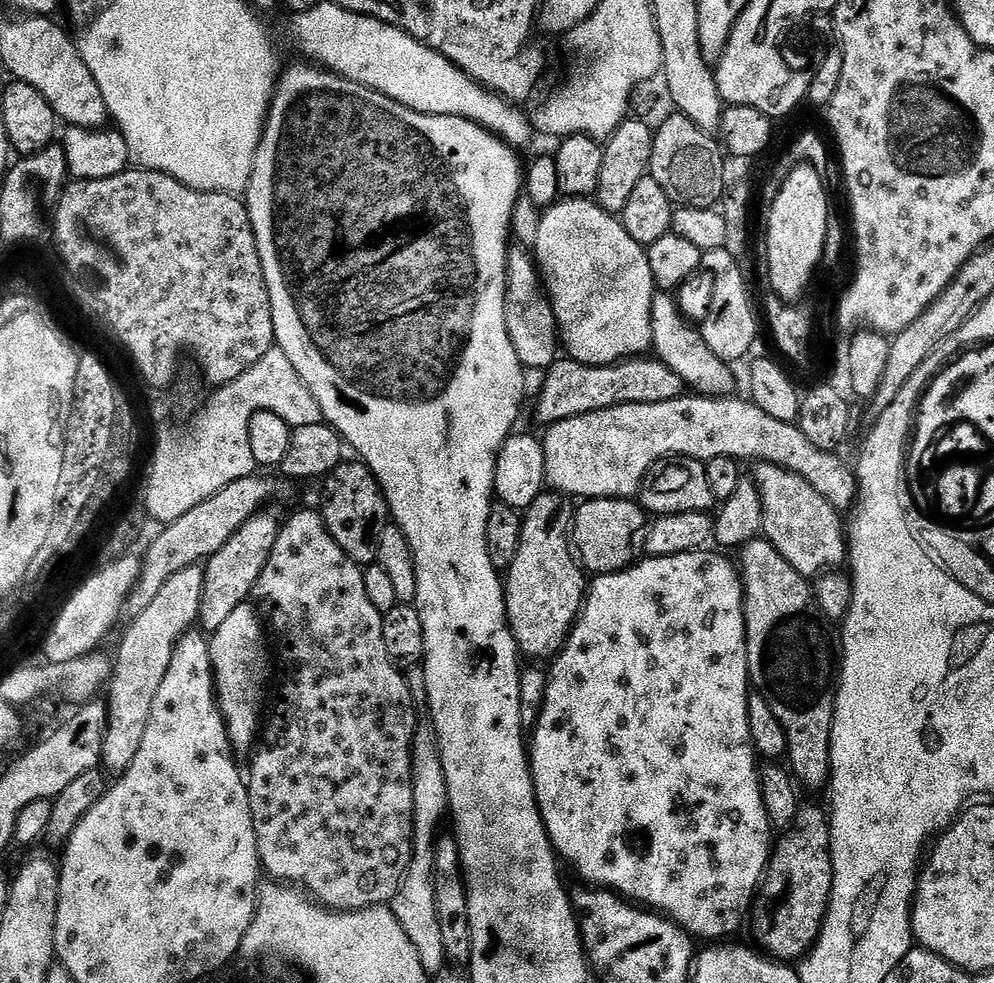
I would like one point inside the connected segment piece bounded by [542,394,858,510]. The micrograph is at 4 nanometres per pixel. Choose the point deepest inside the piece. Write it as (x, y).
(605, 454)

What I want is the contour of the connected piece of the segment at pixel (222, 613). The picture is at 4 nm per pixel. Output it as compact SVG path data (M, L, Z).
M261 510L238 529L218 554L208 557L203 565L204 589L198 621L205 633L211 634L225 627L231 621L228 619L243 606L244 599L255 593L256 583L270 558L270 550L274 550L281 527L279 519L276 521L268 510Z

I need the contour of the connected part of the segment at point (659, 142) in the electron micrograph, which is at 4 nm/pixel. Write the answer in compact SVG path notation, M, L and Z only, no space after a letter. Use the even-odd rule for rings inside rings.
M675 114L663 123L662 127L654 132L652 138L652 163L650 174L666 190L666 194L677 205L685 204L691 210L708 210L719 205L723 198L723 164L725 153L720 153L720 148L715 144L709 133L702 131L690 118Z

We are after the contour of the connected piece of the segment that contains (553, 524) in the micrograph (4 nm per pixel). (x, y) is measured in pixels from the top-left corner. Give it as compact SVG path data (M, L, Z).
M540 495L523 513L518 558L514 558L506 570L504 605L508 611L508 625L512 628L519 651L527 659L529 656L532 662L542 662L538 660L547 656L555 657L564 647L566 637L584 607L586 595L586 572L578 563L573 545L566 535L570 528L570 512L560 508L559 495L548 495Z

